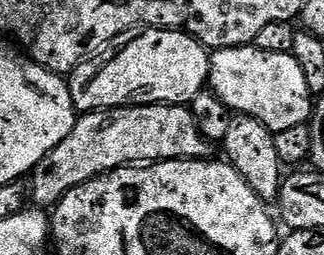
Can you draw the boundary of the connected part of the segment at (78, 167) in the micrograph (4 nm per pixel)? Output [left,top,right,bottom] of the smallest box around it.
[28,105,211,211]

